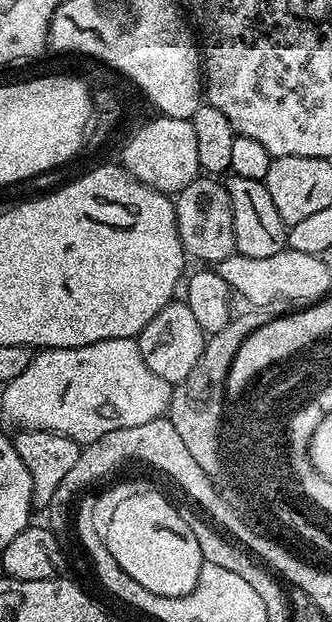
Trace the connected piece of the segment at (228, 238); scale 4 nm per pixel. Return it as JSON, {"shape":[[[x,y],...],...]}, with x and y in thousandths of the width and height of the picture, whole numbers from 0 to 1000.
{"shape":[[[627,280],[593,283],[572,299],[527,310],[530,362],[557,407],[590,418],[617,418],[617,426],[648,428],[711,405],[705,383],[705,338],[693,331],[693,312],[660,288]]]}

